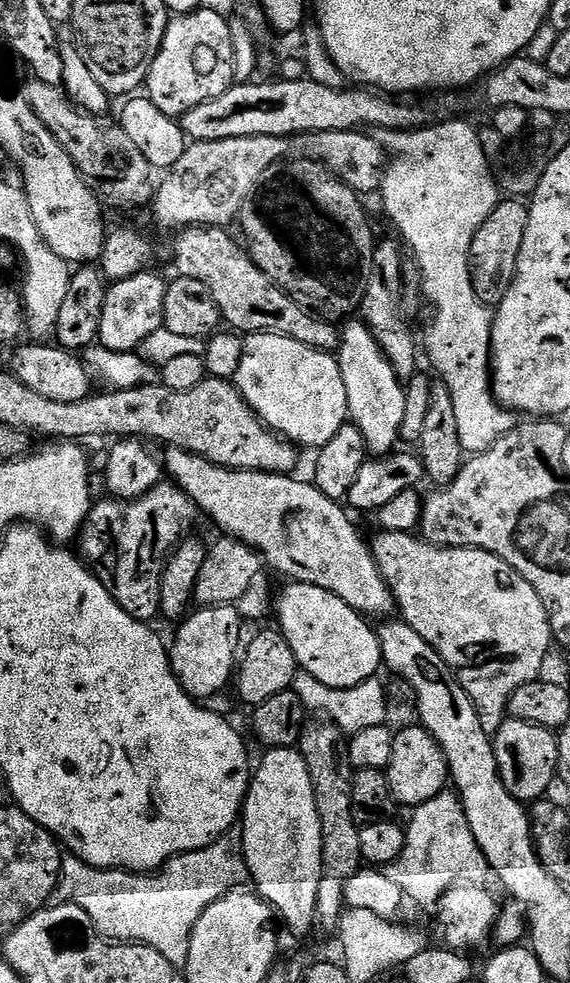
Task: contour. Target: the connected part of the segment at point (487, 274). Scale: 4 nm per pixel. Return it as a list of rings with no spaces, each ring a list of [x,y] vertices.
[[[504,198],[494,214],[482,222],[478,234],[474,234],[468,264],[472,268],[474,294],[478,294],[483,304],[499,306],[502,298],[506,298],[506,290],[510,290],[518,266],[518,254],[522,250],[527,221],[528,204],[516,198]]]

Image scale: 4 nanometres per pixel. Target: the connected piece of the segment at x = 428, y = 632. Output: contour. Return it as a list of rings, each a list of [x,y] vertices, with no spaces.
[[[377,531],[377,536],[370,540],[372,557],[386,586],[392,592],[392,599],[398,612],[401,612],[403,623],[408,624],[422,638],[426,638],[426,642],[435,650],[442,658],[442,662],[447,668],[452,669],[453,676],[462,686],[462,690],[466,690],[466,694],[472,699],[474,710],[478,714],[478,718],[482,722],[482,730],[486,730],[490,734],[495,734],[508,716],[508,702],[514,690],[518,690],[518,686],[529,684],[535,680],[541,679],[540,671],[544,668],[544,659],[548,656],[548,647],[553,647],[552,627],[548,622],[548,611],[546,610],[542,598],[538,598],[538,590],[534,590],[534,586],[530,586],[530,582],[526,582],[526,578],[522,578],[522,574],[518,574],[506,562],[502,562],[502,558],[497,556],[491,558],[481,558],[482,553],[479,548],[442,548],[439,544],[430,544],[427,540],[412,532],[388,532]]]

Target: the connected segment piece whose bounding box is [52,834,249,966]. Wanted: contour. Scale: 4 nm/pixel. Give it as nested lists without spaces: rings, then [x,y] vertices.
[[[229,834],[202,850],[174,857],[155,874],[95,868],[79,856],[65,855],[52,900],[82,906],[99,935],[113,942],[145,944],[172,964],[182,966],[188,961],[190,934],[201,914],[248,879],[241,837]]]

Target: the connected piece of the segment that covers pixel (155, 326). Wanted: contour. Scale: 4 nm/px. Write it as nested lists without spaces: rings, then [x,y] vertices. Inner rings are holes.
[[[152,270],[117,280],[105,291],[100,318],[99,347],[114,352],[135,352],[143,340],[148,340],[164,327],[165,277],[155,276]]]

